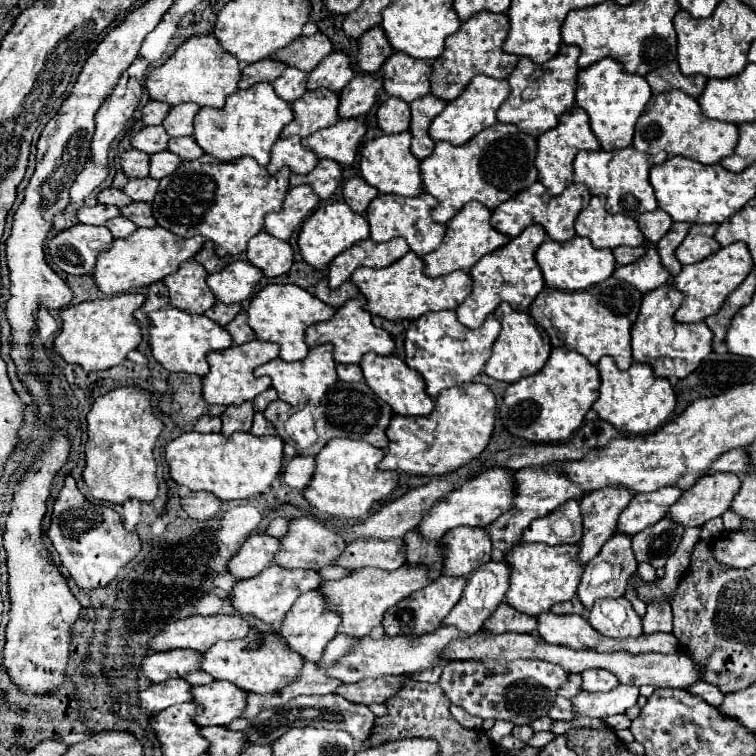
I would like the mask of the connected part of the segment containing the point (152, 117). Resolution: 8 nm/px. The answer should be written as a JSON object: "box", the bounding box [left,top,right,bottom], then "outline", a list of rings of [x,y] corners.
{"box":[141,100,171,126],"outline":[[[149,100],[149,102],[143,106],[143,110],[141,110],[141,114],[143,114],[141,120],[143,120],[143,124],[145,124],[145,126],[157,126],[157,124],[161,124],[163,118],[167,116],[169,108],[171,108],[169,104]]]}

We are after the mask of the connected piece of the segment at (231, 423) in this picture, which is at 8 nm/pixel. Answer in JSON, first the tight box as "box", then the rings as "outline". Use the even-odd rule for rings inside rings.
{"box":[221,402,253,436],"outline":[[[245,402],[241,406],[231,406],[221,414],[223,420],[223,428],[221,434],[223,436],[231,436],[233,432],[249,432],[251,424],[253,424],[253,404]]]}

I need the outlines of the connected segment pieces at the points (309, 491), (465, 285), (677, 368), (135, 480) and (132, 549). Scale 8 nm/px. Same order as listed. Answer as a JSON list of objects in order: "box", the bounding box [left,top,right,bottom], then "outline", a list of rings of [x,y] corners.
[{"box":[303,438,399,518],"outline":[[[349,438],[329,440],[315,456],[315,472],[309,486],[303,490],[303,498],[319,512],[327,512],[337,518],[365,518],[379,500],[397,488],[399,474],[383,472],[377,468],[383,456],[383,450],[367,442],[355,442]]]},{"box":[351,252,473,320],"outline":[[[413,252],[381,270],[361,266],[351,274],[351,282],[365,296],[365,310],[387,320],[415,320],[431,310],[455,310],[469,296],[473,286],[469,274],[463,270],[439,278],[427,278],[423,274],[423,260]]]},{"box":[631,282,713,378],"outline":[[[669,282],[651,290],[643,296],[641,312],[631,328],[631,346],[633,346],[633,360],[641,364],[649,364],[653,368],[653,376],[661,378],[685,378],[689,376],[703,358],[711,352],[713,332],[705,322],[697,324],[679,324],[673,320],[675,310],[681,306],[683,294],[675,290]]]},{"box":[83,386,163,504],"outline":[[[125,386],[115,388],[93,402],[87,414],[89,438],[85,446],[87,458],[83,480],[95,500],[123,504],[129,498],[151,502],[157,496],[159,484],[155,478],[153,446],[163,430],[163,422],[151,412],[149,398],[149,392],[137,386]]]},{"box":[47,476,141,592],"outline":[[[71,476],[65,478],[61,492],[55,498],[47,536],[51,538],[55,550],[61,556],[63,566],[69,570],[75,584],[85,592],[99,586],[107,586],[117,576],[117,572],[141,550],[137,532],[125,530],[119,514],[113,508],[91,504],[79,492]]]}]

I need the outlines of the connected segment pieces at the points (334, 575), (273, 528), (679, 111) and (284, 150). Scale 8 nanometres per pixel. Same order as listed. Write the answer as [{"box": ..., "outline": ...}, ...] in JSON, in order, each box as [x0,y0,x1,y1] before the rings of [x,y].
[{"box":[319,566,347,580],"outline":[[[327,566],[327,568],[321,568],[321,570],[319,570],[319,576],[321,576],[323,580],[339,580],[339,578],[347,576],[347,570],[345,570],[345,568]]]},{"box":[265,518,289,538],"outline":[[[273,518],[269,522],[269,526],[265,528],[265,532],[269,536],[275,536],[275,538],[281,538],[285,532],[287,532],[287,524],[289,524],[289,518]]]},{"box":[633,90,737,164],"outline":[[[669,90],[651,96],[645,112],[635,126],[633,148],[645,154],[667,152],[669,156],[685,156],[701,164],[717,164],[723,156],[729,156],[737,144],[737,126],[731,122],[719,122],[703,116],[699,102],[685,92]]]},{"box":[269,136,319,174],"outline":[[[291,136],[291,138],[277,140],[273,144],[269,168],[277,170],[281,166],[287,166],[293,174],[307,174],[307,172],[311,172],[311,168],[315,168],[317,162],[319,160],[315,158],[315,154],[307,152],[301,146],[301,138],[299,136]]]}]

